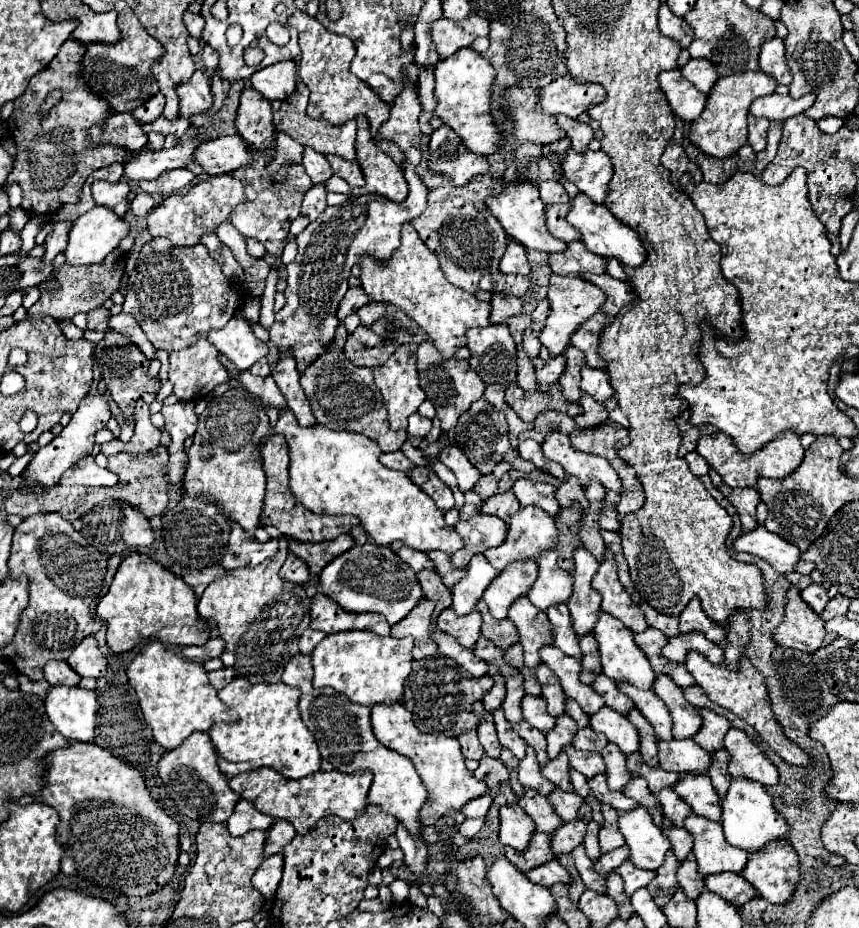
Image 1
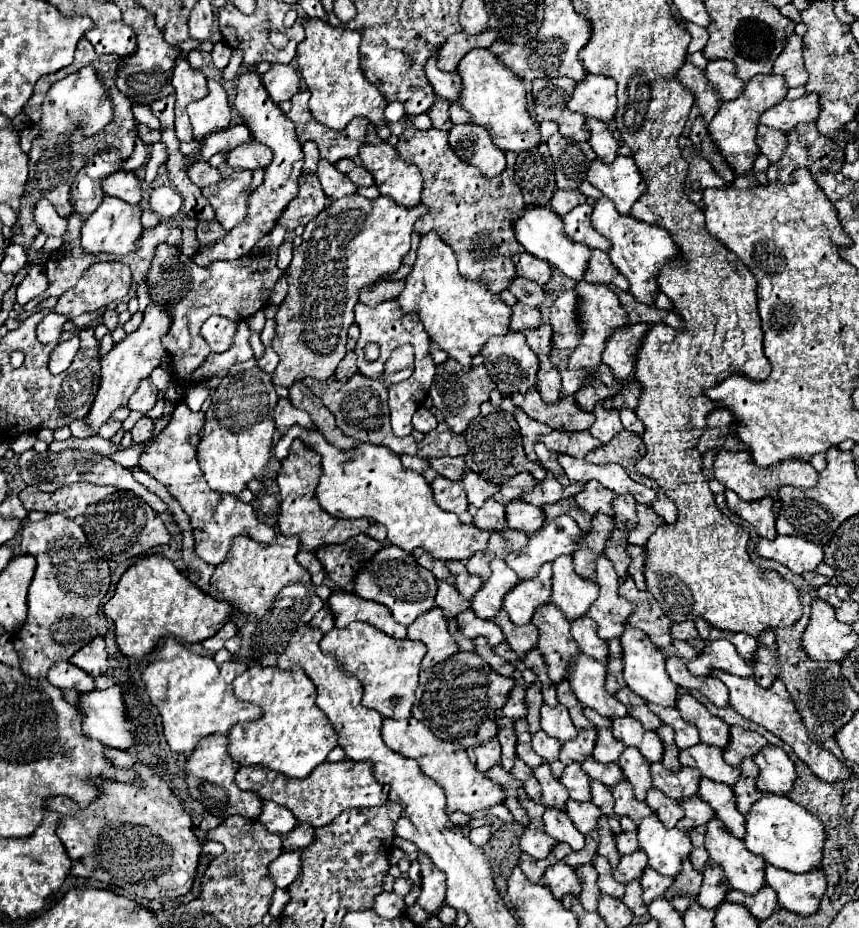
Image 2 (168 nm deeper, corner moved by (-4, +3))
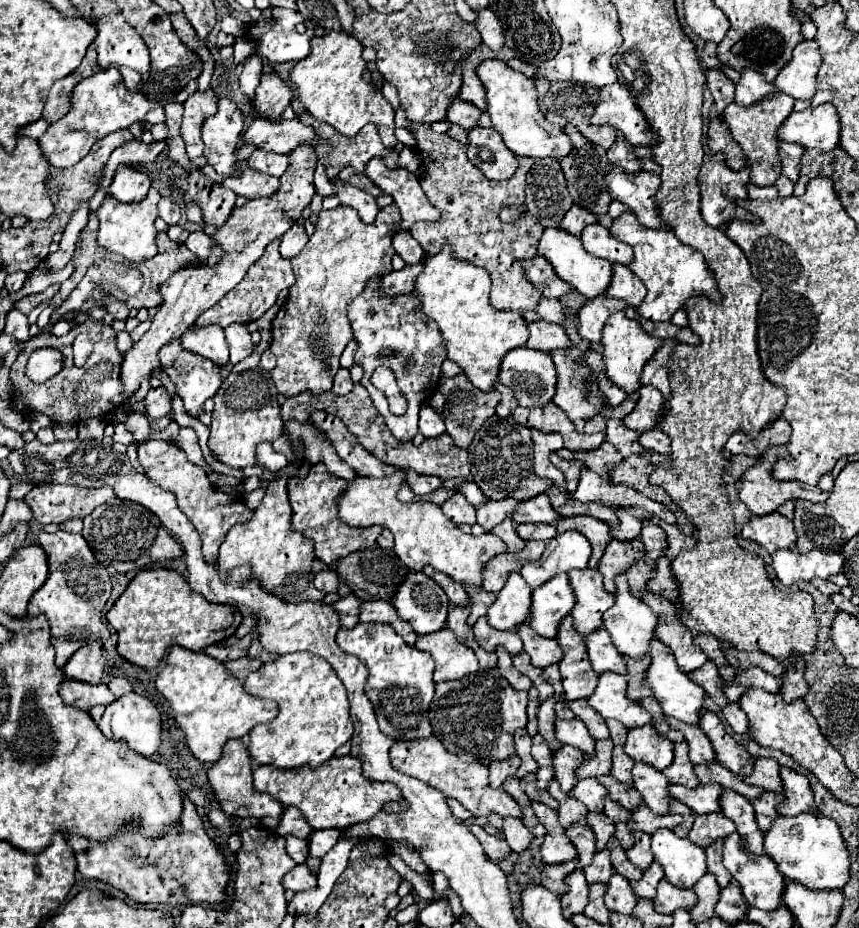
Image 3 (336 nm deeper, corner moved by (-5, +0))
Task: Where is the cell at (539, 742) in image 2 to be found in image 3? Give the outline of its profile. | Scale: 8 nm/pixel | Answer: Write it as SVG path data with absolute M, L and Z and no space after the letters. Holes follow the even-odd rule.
M563 745L559 751L555 751L553 757L553 765L555 765L555 779L561 783L561 789L565 793L569 793L575 783L577 783L577 775L575 769L585 761L583 751L571 747L571 745Z

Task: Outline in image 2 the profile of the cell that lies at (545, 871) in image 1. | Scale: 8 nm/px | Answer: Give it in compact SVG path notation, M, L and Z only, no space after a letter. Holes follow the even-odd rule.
M556 862L550 868L546 868L540 884L548 886L558 900L568 892L570 894L580 894L580 890L582 890L576 872L570 866L566 866L564 862Z

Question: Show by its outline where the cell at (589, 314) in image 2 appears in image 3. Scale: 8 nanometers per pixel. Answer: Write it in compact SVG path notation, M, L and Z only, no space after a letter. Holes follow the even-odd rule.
M619 311L617 315L611 315L609 323L605 325L605 331L603 331L603 347L605 347L603 361L605 361L605 371L609 373L609 379L613 379L613 383L617 383L627 393L639 391L641 389L641 371L661 345L663 345L663 341L659 337L651 337L645 331L641 331L639 323L627 319L623 311Z

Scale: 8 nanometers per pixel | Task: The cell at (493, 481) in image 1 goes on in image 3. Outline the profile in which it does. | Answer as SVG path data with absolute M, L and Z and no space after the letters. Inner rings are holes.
M541 495L537 499L531 499L529 503L519 503L517 513L513 515L515 523L551 523L555 525L561 521L561 515L551 507L549 497Z

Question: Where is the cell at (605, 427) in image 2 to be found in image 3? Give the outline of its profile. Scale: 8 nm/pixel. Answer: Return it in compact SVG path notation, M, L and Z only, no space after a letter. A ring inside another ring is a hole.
M609 419L607 421L607 435L605 435L605 439L609 443L613 443L623 457L629 457L629 455L645 451L645 447L639 443L639 433L629 429L629 427L625 427L625 423L617 421L617 419Z

